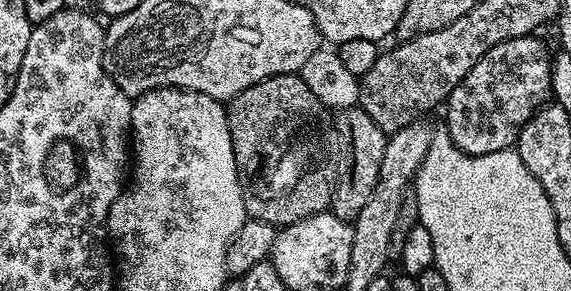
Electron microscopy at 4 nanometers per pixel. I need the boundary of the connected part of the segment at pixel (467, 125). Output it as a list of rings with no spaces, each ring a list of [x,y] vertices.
[[[534,34],[522,35],[516,39],[501,41],[501,45],[493,45],[493,49],[479,58],[477,65],[469,69],[469,73],[448,97],[445,104],[445,130],[450,133],[453,145],[457,145],[457,149],[461,149],[466,155],[484,155],[514,148],[519,142],[519,134],[524,125],[552,98],[553,55],[552,52],[547,52],[547,47],[541,40],[535,38],[539,37]]]

